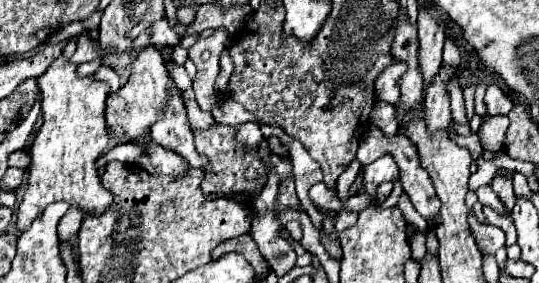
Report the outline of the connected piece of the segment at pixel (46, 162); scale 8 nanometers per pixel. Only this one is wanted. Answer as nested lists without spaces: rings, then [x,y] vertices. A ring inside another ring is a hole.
[[[69,40],[63,50],[65,54],[57,58],[41,78],[37,78],[43,94],[43,126],[29,152],[29,184],[17,210],[19,232],[25,232],[51,202],[69,202],[69,206],[81,208],[83,214],[103,214],[103,210],[109,210],[113,202],[113,196],[101,186],[101,178],[97,174],[97,158],[109,142],[103,118],[109,86],[105,82],[97,82],[93,76],[79,78],[75,74],[77,66],[67,62],[73,50],[75,42]]]

